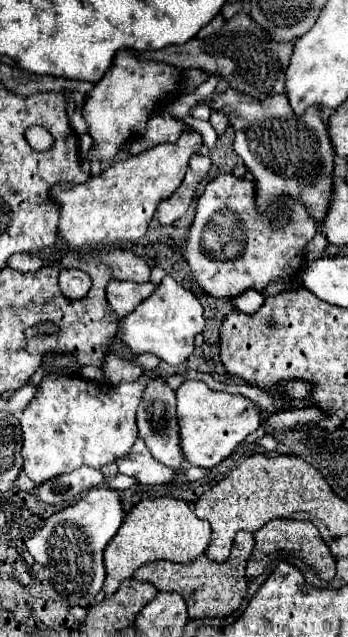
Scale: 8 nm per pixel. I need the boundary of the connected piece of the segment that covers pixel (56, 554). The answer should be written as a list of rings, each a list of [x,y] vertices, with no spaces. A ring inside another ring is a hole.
[[[97,486],[87,492],[77,504],[67,506],[53,516],[47,518],[45,526],[27,540],[27,550],[35,558],[35,562],[47,566],[51,570],[51,580],[55,590],[65,598],[71,606],[79,604],[89,608],[95,602],[95,596],[103,588],[105,568],[103,568],[103,550],[109,540],[115,536],[123,520],[121,498],[117,490]]]

